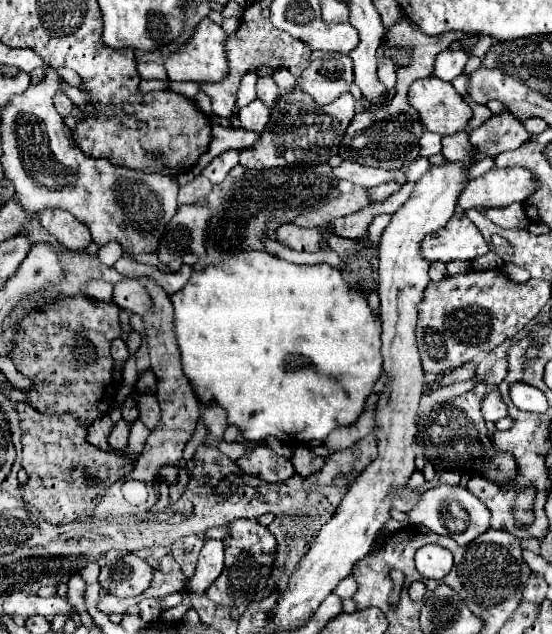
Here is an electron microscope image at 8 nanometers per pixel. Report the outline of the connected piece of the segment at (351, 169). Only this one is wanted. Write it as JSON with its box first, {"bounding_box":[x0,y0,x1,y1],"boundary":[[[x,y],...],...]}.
{"bounding_box":[334,161,406,187],"boundary":[[[344,161],[340,167],[336,167],[334,175],[338,179],[348,179],[354,185],[362,187],[376,187],[388,181],[398,181],[398,185],[406,183],[406,173],[402,169],[370,169],[350,161]]]}

